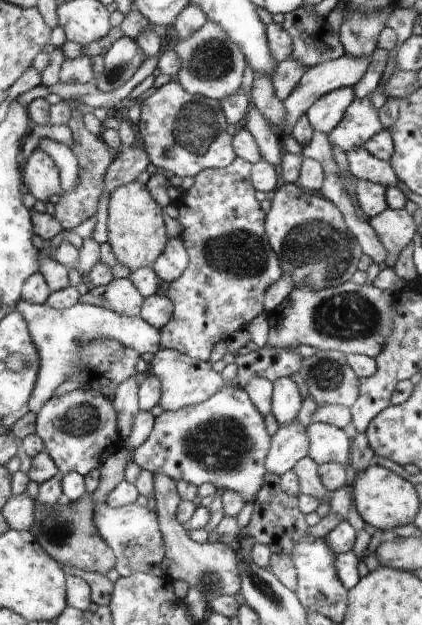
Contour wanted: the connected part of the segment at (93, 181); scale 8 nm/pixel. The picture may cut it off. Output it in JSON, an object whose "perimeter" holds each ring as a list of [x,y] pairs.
{"perimeter":[[[67,100],[67,104],[71,106],[71,120],[69,120],[68,127],[73,133],[73,140],[75,140],[75,146],[73,146],[72,151],[79,162],[79,184],[77,184],[75,190],[63,191],[63,194],[60,194],[59,202],[54,204],[55,214],[53,216],[63,226],[65,231],[72,230],[83,224],[83,220],[91,218],[97,212],[97,198],[103,192],[103,178],[106,178],[105,172],[110,168],[111,162],[114,162],[114,160],[111,160],[111,152],[103,144],[102,138],[91,134],[85,128],[85,124],[83,124],[83,116],[85,115],[83,108],[86,105],[83,102],[77,102],[77,100]]]}

